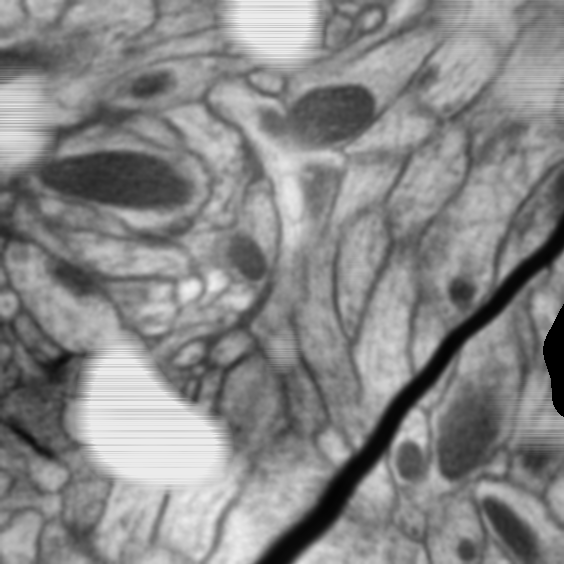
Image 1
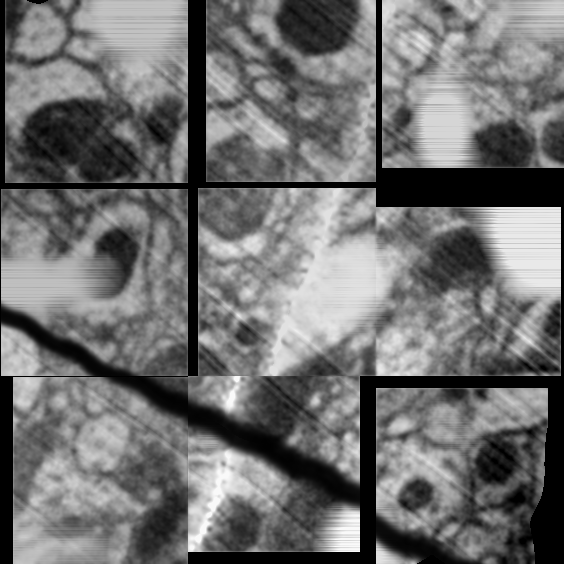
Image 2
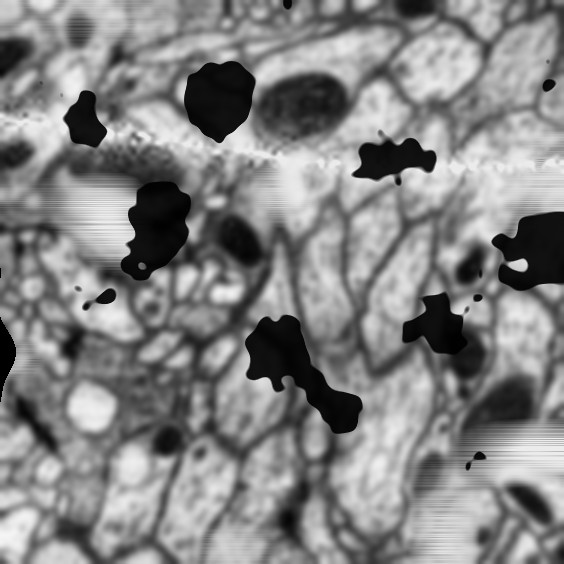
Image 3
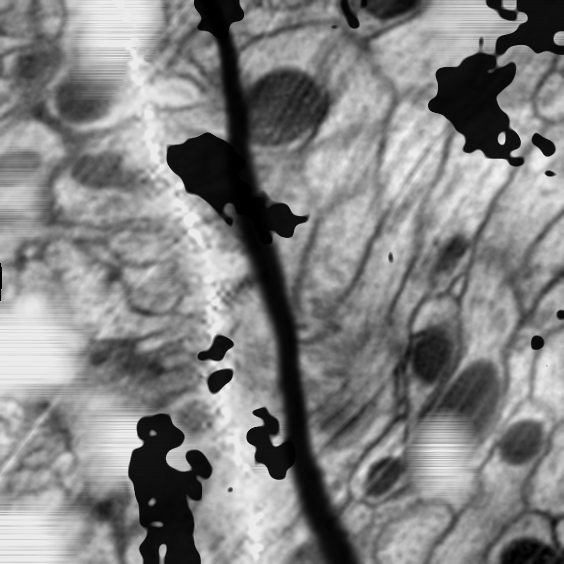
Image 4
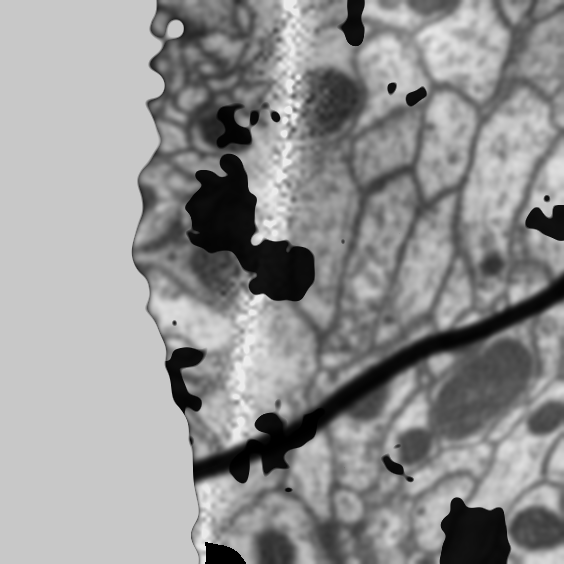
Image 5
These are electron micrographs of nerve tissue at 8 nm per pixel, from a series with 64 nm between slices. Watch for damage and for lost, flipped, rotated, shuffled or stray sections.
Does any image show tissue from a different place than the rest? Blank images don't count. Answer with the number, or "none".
2

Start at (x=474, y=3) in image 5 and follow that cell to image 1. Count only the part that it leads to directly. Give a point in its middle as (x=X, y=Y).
(x=456, y=75)

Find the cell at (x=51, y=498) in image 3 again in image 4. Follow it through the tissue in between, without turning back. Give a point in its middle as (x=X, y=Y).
(x=24, y=481)

